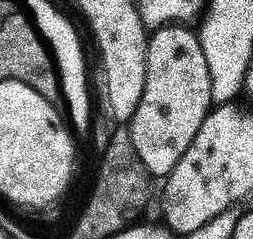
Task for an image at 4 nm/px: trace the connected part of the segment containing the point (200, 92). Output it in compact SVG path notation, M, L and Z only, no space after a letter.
M186 25L159 27L148 39L144 97L128 130L140 161L154 177L169 177L174 172L215 106L202 41L197 30L190 30L194 29Z

